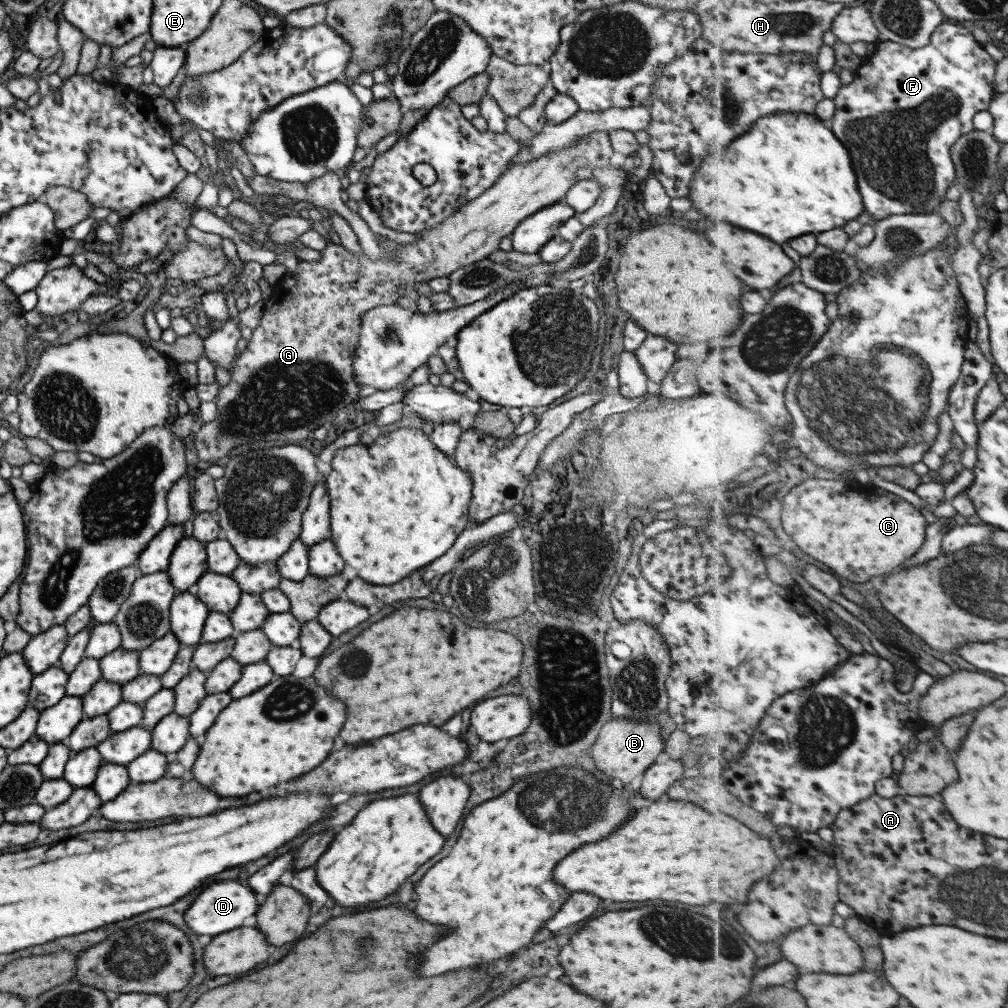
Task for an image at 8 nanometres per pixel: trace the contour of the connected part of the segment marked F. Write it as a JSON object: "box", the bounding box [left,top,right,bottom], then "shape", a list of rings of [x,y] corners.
{"box":[833,22,998,222],"shape":[[[943,22],[933,33],[931,42],[923,48],[911,48],[898,42],[891,40],[877,41],[879,46],[874,54],[868,56],[855,70],[854,79],[847,85],[843,85],[839,94],[835,96],[835,104],[837,105],[837,112],[833,118],[833,132],[837,132],[837,138],[849,148],[851,156],[853,156],[853,164],[857,168],[857,178],[861,180],[861,196],[865,200],[865,208],[867,213],[873,214],[872,219],[876,222],[890,218],[897,214],[934,214],[941,210],[943,202],[945,202],[945,194],[947,190],[957,185],[957,172],[955,164],[951,157],[952,147],[965,134],[973,132],[973,116],[981,110],[989,110],[990,104],[994,99],[995,93],[995,79],[998,67],[998,60],[995,60],[987,49],[985,44],[980,40],[977,32],[963,28],[965,24],[950,24]]]}

